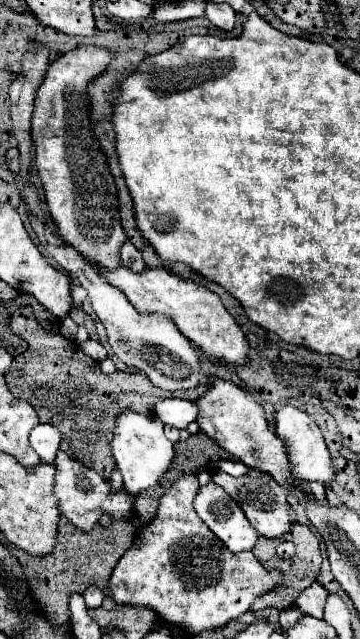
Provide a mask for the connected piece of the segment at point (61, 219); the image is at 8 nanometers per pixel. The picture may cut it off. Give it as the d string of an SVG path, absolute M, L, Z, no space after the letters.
M85 45L67 51L49 63L47 77L37 89L35 111L31 119L31 137L35 143L35 165L43 181L49 211L59 235L71 243L91 265L115 269L119 249L127 241L119 221L117 185L109 171L107 157L91 127L89 83L97 79L111 63L113 51Z

